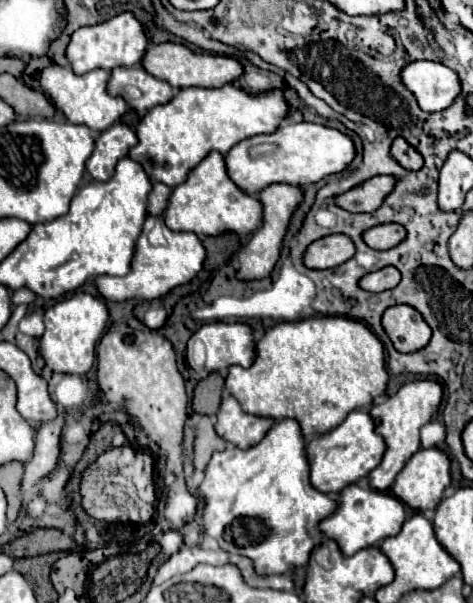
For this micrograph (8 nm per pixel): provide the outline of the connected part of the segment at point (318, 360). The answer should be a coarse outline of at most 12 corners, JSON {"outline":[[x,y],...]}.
{"outline":[[345,316],[281,322],[225,388],[307,436],[369,408],[385,348]]}

